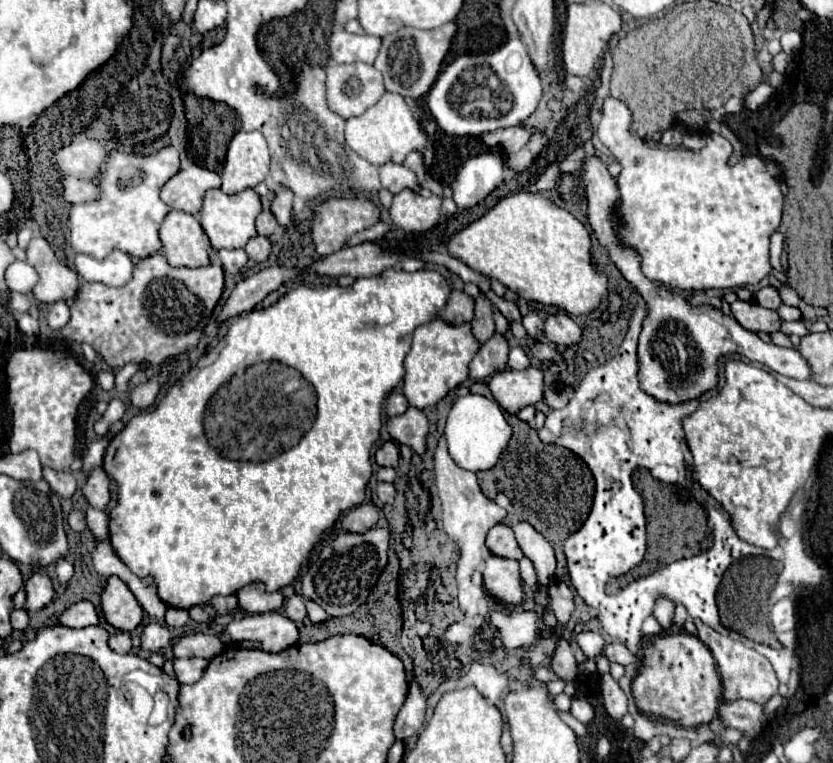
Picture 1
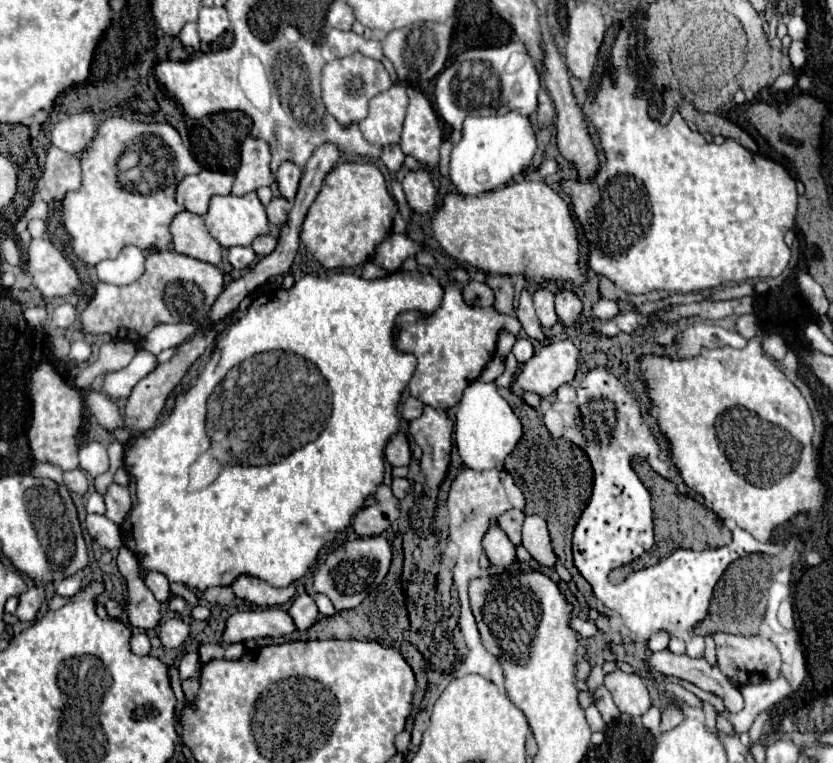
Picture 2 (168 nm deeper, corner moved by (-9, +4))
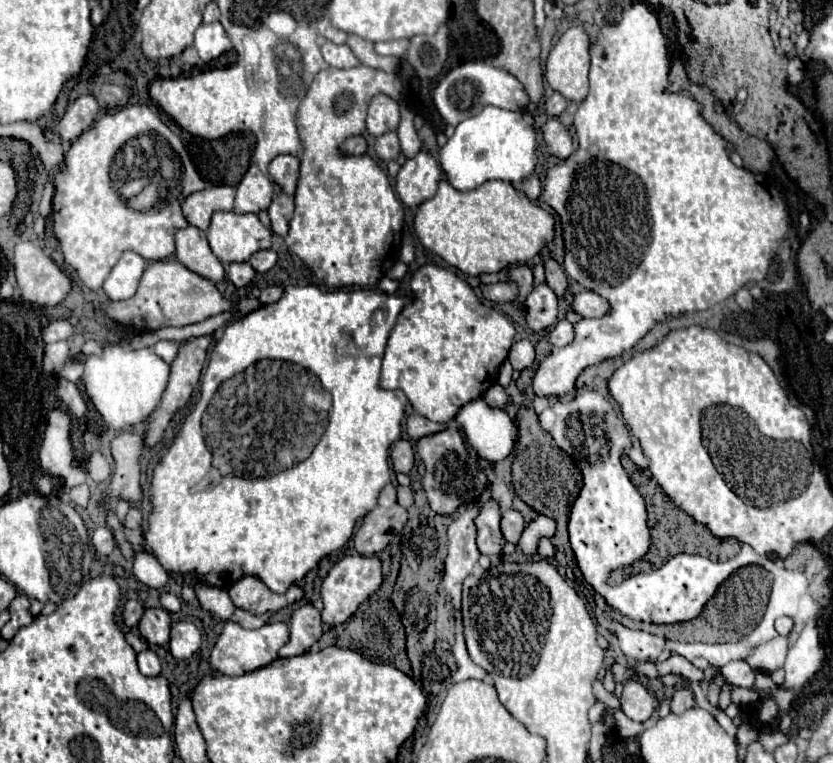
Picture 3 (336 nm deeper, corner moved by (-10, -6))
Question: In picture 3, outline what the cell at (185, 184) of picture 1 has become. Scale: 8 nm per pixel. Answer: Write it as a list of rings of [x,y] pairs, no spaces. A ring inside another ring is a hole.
[[[210,186],[206,190],[194,192],[182,204],[184,216],[192,226],[200,230],[208,230],[214,212],[218,210],[228,212],[234,208],[234,194],[236,188],[232,186]]]

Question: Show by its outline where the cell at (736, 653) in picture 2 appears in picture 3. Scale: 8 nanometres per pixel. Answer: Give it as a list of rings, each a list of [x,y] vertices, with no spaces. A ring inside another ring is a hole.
[[[776,636],[774,640],[770,640],[768,644],[756,648],[752,652],[752,656],[746,658],[746,662],[754,668],[754,670],[762,670],[762,672],[774,672],[776,668],[784,666],[786,660],[786,652],[788,652],[788,636]]]

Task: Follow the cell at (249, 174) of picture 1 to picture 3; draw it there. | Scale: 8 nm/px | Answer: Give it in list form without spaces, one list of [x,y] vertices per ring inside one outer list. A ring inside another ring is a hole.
[[[250,164],[246,176],[238,184],[234,212],[236,214],[258,214],[260,210],[268,210],[274,194],[274,184],[268,176],[260,172],[256,164]]]

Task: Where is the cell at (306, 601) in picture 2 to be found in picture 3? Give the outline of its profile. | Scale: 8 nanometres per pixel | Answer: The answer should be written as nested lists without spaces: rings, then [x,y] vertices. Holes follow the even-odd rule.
[[[300,606],[294,610],[292,614],[292,622],[290,622],[290,640],[286,646],[280,648],[280,656],[288,658],[288,656],[298,656],[310,650],[312,644],[318,642],[318,638],[322,636],[322,620],[320,620],[320,612],[312,606]]]

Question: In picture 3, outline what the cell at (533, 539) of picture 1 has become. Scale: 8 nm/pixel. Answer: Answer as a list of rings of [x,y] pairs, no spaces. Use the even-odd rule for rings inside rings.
[[[538,516],[536,520],[532,520],[524,532],[522,532],[522,538],[520,538],[520,548],[524,554],[536,554],[536,546],[538,546],[538,540],[542,536],[552,536],[556,530],[556,522],[548,516]]]

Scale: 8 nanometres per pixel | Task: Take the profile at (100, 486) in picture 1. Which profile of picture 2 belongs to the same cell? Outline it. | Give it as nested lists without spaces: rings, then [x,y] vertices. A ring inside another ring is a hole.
[[[111,482],[107,492],[105,492],[105,504],[107,504],[107,514],[105,516],[109,520],[113,520],[115,524],[121,524],[131,510],[129,490],[125,486],[119,486],[117,482]]]

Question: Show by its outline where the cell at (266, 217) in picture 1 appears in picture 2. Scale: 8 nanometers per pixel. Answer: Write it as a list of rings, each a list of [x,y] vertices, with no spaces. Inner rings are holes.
[[[273,198],[267,206],[267,218],[271,224],[275,226],[283,226],[287,222],[287,216],[289,216],[289,210],[291,210],[291,202],[287,202],[285,198]]]

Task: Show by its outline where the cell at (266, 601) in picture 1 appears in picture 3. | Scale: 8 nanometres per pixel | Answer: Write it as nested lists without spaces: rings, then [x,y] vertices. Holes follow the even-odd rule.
[[[242,576],[238,582],[230,586],[230,598],[236,608],[248,610],[250,614],[266,614],[278,612],[286,606],[300,602],[304,596],[304,588],[292,584],[284,594],[272,592],[260,578],[256,576]]]

